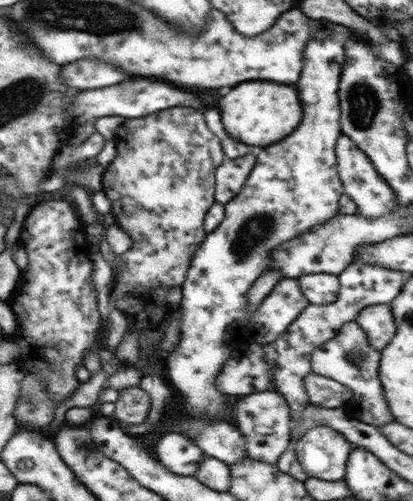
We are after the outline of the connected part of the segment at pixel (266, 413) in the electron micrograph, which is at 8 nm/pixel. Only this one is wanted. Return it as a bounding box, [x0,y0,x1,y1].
[233,390,291,464]

